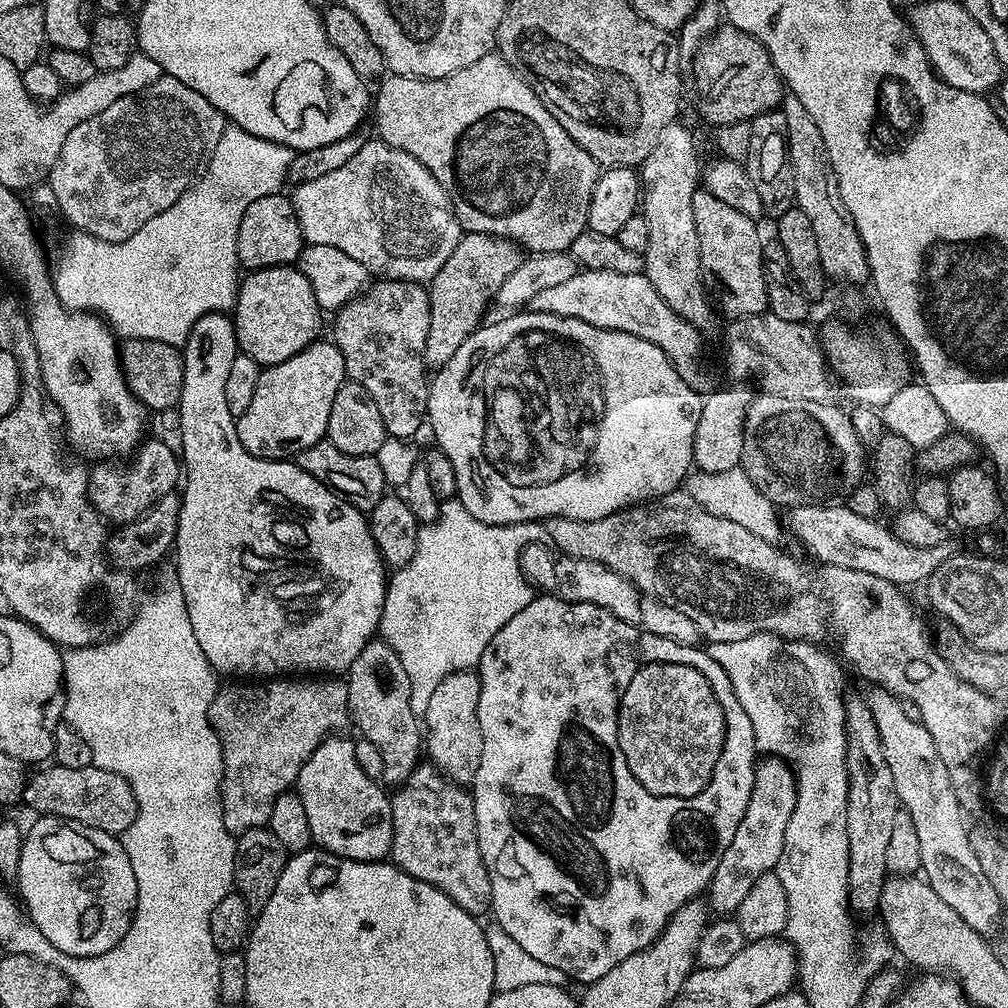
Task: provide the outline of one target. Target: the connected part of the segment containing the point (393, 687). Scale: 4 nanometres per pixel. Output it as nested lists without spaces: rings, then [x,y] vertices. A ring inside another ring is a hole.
[[[373,638],[364,647],[362,654],[358,654],[358,658],[354,658],[354,662],[348,667],[346,683],[351,723],[354,728],[356,724],[363,739],[374,742],[378,750],[382,750],[383,783],[392,784],[391,786],[404,784],[422,760],[422,724],[414,710],[410,710],[410,678],[406,674],[406,666],[398,662],[398,654],[394,654],[392,647],[383,638]]]

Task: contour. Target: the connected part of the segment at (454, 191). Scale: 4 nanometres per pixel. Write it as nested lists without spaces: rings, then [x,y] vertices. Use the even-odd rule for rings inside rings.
[[[489,54],[483,56],[474,66],[466,66],[449,76],[434,78],[433,80],[424,80],[420,76],[394,76],[385,75],[379,81],[378,87],[374,92],[374,116],[376,112],[376,132],[375,135],[384,143],[392,148],[402,150],[410,154],[446,190],[446,194],[452,203],[452,209],[456,211],[456,217],[460,219],[460,226],[464,232],[481,232],[491,236],[501,236],[507,240],[513,240],[520,245],[521,249],[527,250],[532,254],[542,252],[568,252],[572,247],[574,238],[582,234],[588,226],[588,215],[590,214],[590,198],[594,194],[594,186],[598,182],[602,168],[596,160],[566,134],[566,130],[556,121],[556,113],[547,108],[534,94],[531,84],[523,76],[517,74],[510,65],[504,61],[504,57],[499,54]],[[492,116],[504,116],[504,124],[491,124]]]

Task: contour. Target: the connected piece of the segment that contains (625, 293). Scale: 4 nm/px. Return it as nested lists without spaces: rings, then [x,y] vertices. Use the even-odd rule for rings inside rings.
[[[577,270],[567,282],[538,290],[532,299],[531,311],[558,314],[566,318],[578,318],[606,330],[618,330],[646,338],[654,342],[670,358],[674,370],[695,392],[709,391],[712,380],[706,369],[700,365],[700,332],[697,325],[680,317],[662,300],[661,294],[651,285],[644,274],[614,274],[606,270]]]

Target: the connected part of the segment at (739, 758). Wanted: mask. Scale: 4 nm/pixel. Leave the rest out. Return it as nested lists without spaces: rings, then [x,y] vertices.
[[[547,594],[537,595],[526,606],[526,610],[518,610],[506,626],[490,638],[490,646],[480,656],[478,675],[480,693],[478,694],[478,730],[482,730],[482,758],[478,762],[478,774],[474,774],[470,791],[474,802],[474,822],[478,834],[478,846],[482,850],[482,862],[490,874],[490,890],[492,906],[490,909],[495,923],[518,942],[522,949],[538,962],[560,970],[569,981],[577,980],[580,986],[594,983],[602,974],[614,970],[618,962],[626,962],[630,954],[638,954],[648,948],[660,937],[660,931],[668,925],[668,919],[688,900],[695,900],[711,884],[714,870],[718,870],[718,862],[722,862],[722,854],[726,854],[726,846],[734,842],[734,833],[738,830],[738,822],[742,822],[742,814],[746,814],[746,806],[752,793],[752,773],[757,763],[758,749],[754,726],[750,726],[750,718],[746,710],[735,696],[730,706],[722,706],[725,713],[722,730],[722,754],[716,754],[714,766],[710,768],[708,780],[694,794],[658,794],[652,792],[636,776],[632,770],[628,756],[624,752],[620,740],[620,720],[626,692],[630,690],[632,680],[658,662],[658,656],[652,656],[652,642],[662,637],[658,634],[643,632],[640,628],[630,626],[630,622],[622,622],[622,618],[614,618],[602,606],[590,602],[564,600],[561,596]]]

